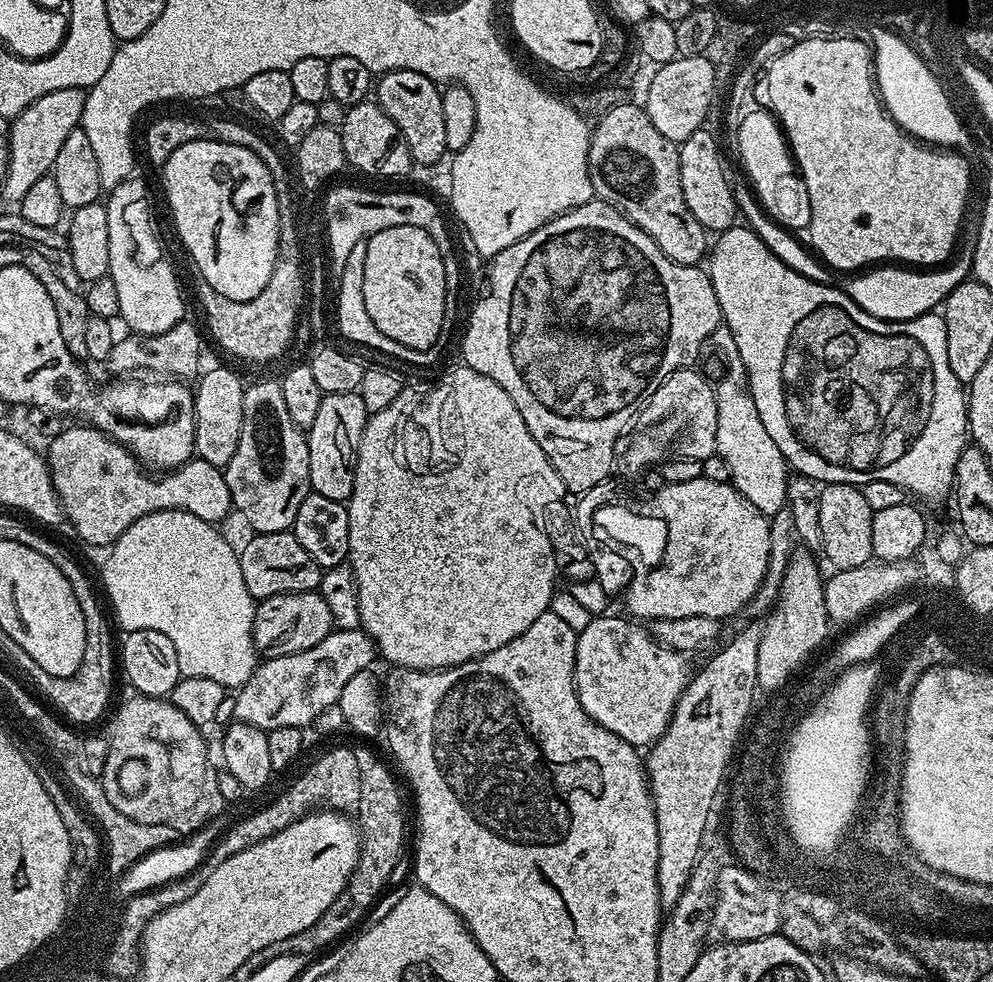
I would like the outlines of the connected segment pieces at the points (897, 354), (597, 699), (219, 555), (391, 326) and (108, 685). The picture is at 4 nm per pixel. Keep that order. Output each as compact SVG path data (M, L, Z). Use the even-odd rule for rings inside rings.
M733 226L726 231L719 233L715 237L714 243L711 245L710 251L706 256L706 271L710 282L714 286L714 294L718 298L718 306L720 307L720 315L722 317L723 327L729 328L734 334L734 342L738 342L738 354L744 363L744 370L748 373L748 391L752 393L754 398L754 406L758 410L758 418L762 418L762 426L766 426L770 438L774 438L778 450L782 450L784 459L788 461L789 469L795 470L797 473L806 474L808 479L813 482L825 484L854 484L863 486L866 482L874 482L881 480L882 482L894 482L894 486L902 486L905 493L921 496L924 500L944 500L949 499L950 493L954 488L956 479L956 467L958 466L958 454L962 454L962 450L969 443L970 436L968 431L968 405L966 403L966 388L961 384L958 378L954 378L954 370L950 370L950 358L946 358L946 326L944 325L943 315L925 314L923 316L915 316L909 320L884 320L883 318L874 318L866 310L862 310L848 297L847 291L832 288L831 283L819 284L810 278L806 278L802 274L798 274L790 266L786 266L786 262L782 262L773 252L766 246L766 242L762 242L762 238L758 238L758 234L753 232L747 226Z
M593 615L590 626L576 638L576 693L582 702L582 710L594 718L596 724L606 726L618 738L637 746L651 746L666 730L676 711L678 698L690 679L690 668L681 653L657 644L647 627L623 620L620 616Z
M158 510L138 518L111 545L104 564L104 588L125 633L158 630L174 642L181 676L214 678L225 690L238 690L254 667L252 613L254 601L246 590L237 549L228 545L219 527L207 524L186 510Z
M392 228L392 232L383 232L372 240L362 295L371 321L388 338L420 351L439 345L450 301L444 293L440 256L436 256L436 248L432 248L432 240L424 232L416 232L416 228Z
M111 627L100 632L92 632L92 628L86 628L85 653L82 654L82 663L74 675L66 680L61 680L56 675L47 674L24 651L15 651L17 664L29 674L33 682L42 690L43 694L54 702L55 711L60 713L71 723L90 724L96 721L106 710L112 696L112 684L114 682L114 670L116 671L116 654L114 644L112 648ZM74 721L74 722L73 722Z

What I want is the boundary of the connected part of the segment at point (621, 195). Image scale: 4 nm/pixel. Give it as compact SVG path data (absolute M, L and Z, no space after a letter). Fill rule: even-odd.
M639 104L614 106L591 129L591 134L588 173L593 193L650 234L662 254L679 264L699 265L709 251L710 236L686 206L678 144L654 126Z

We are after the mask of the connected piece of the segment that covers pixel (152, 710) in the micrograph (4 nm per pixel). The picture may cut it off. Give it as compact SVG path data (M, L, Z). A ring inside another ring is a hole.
M132 694L129 697L129 700L117 710L116 717L112 720L112 725L109 726L108 732L106 731L106 739L108 741L106 766L102 775L98 777L100 783L104 786L106 798L110 798L114 810L122 810L122 814L126 814L126 818L130 818L139 824L169 824L170 826L174 826L174 830L178 830L182 834L196 832L208 821L221 815L226 808L221 791L218 790L217 769L215 767L212 768L212 760L208 757L208 744L204 741L203 734L200 733L203 731L201 731L197 724L190 722L190 718L186 718L186 714L182 714L182 710L178 710L178 706L174 706L171 699L159 696L142 696L139 694Z

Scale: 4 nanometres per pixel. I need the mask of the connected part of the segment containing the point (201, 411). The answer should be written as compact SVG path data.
M212 368L206 372L195 381L196 389L194 386L195 455L210 462L210 466L223 470L230 458L234 458L234 450L238 450L238 438L242 434L242 398L246 384L245 381L240 381L239 374L232 368Z

